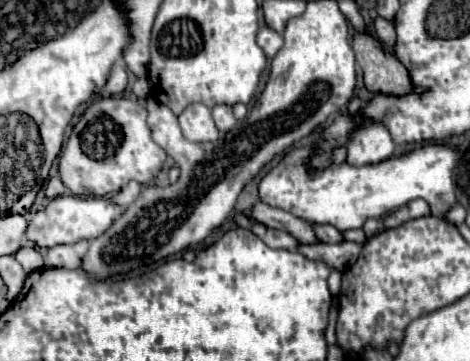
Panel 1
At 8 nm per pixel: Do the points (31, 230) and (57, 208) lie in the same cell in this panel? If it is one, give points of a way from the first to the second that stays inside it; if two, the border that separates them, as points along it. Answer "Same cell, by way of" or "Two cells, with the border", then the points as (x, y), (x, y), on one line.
Same cell, by way of (47, 224)

